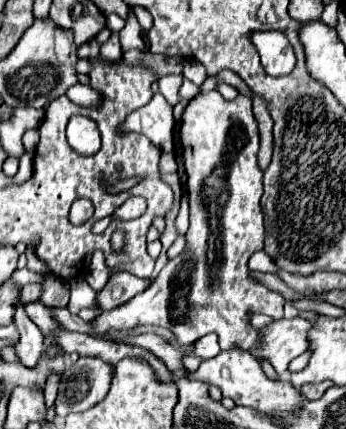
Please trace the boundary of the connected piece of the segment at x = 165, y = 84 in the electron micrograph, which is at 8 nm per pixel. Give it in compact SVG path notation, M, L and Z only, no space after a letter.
M168 74L168 76L162 76L162 78L158 80L160 94L162 94L162 96L166 98L166 102L172 104L172 106L176 106L176 102L180 100L178 90L180 90L180 86L182 86L182 80L184 80L182 74Z

